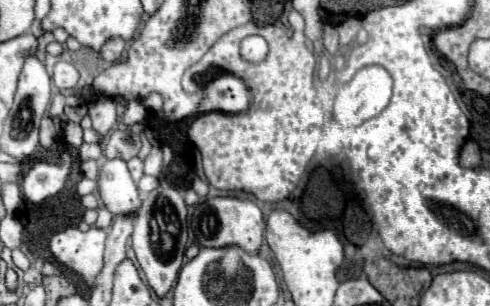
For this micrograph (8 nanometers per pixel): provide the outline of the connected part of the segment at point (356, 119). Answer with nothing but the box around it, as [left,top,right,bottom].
[334,66,392,126]

